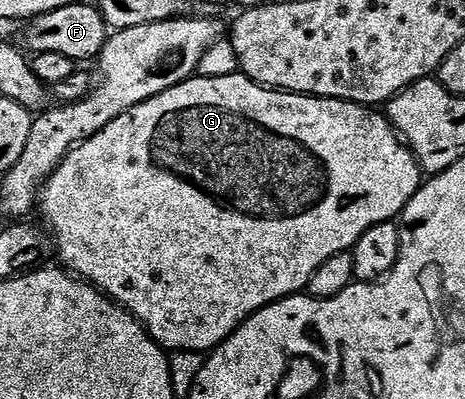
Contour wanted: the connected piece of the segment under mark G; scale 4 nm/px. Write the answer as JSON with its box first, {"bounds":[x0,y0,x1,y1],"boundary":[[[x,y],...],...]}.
{"bounds":[37,72,424,354],"boundary":[[[242,72],[221,79],[196,75],[117,115],[117,119],[97,131],[97,135],[74,146],[52,177],[47,178],[43,192],[39,194],[37,213],[43,216],[42,224],[53,238],[54,252],[56,249],[63,260],[60,261],[62,268],[94,285],[99,292],[130,311],[147,329],[147,334],[164,349],[188,349],[206,354],[233,336],[258,309],[285,297],[302,294],[317,267],[321,267],[325,259],[333,259],[333,255],[350,253],[369,227],[395,221],[424,180],[419,160],[395,132],[394,125],[374,108],[332,97],[308,97],[306,93],[269,89],[250,81]]]}

